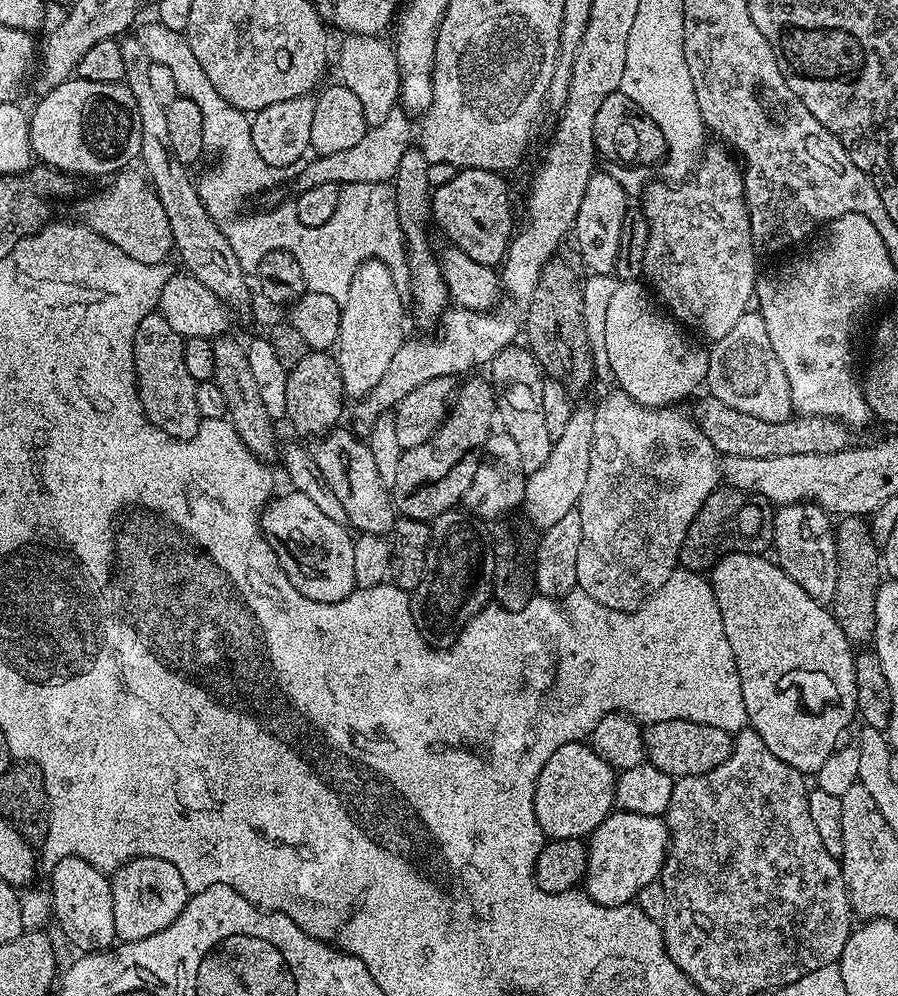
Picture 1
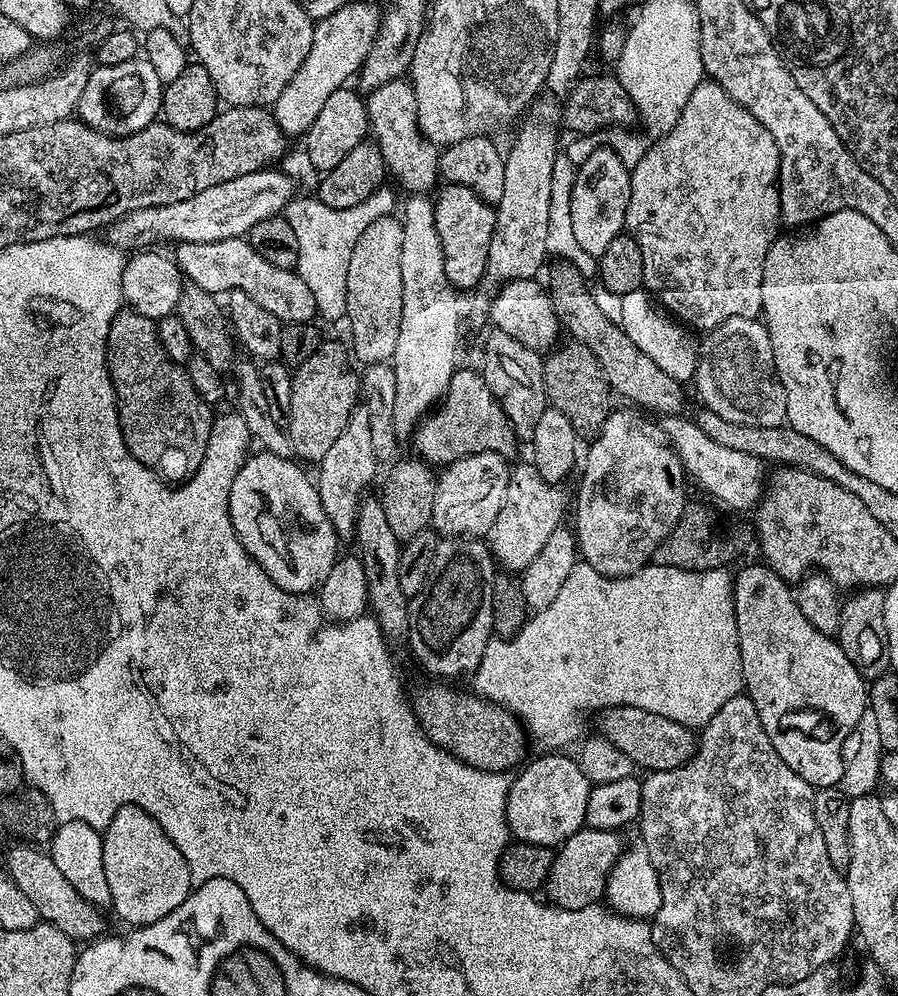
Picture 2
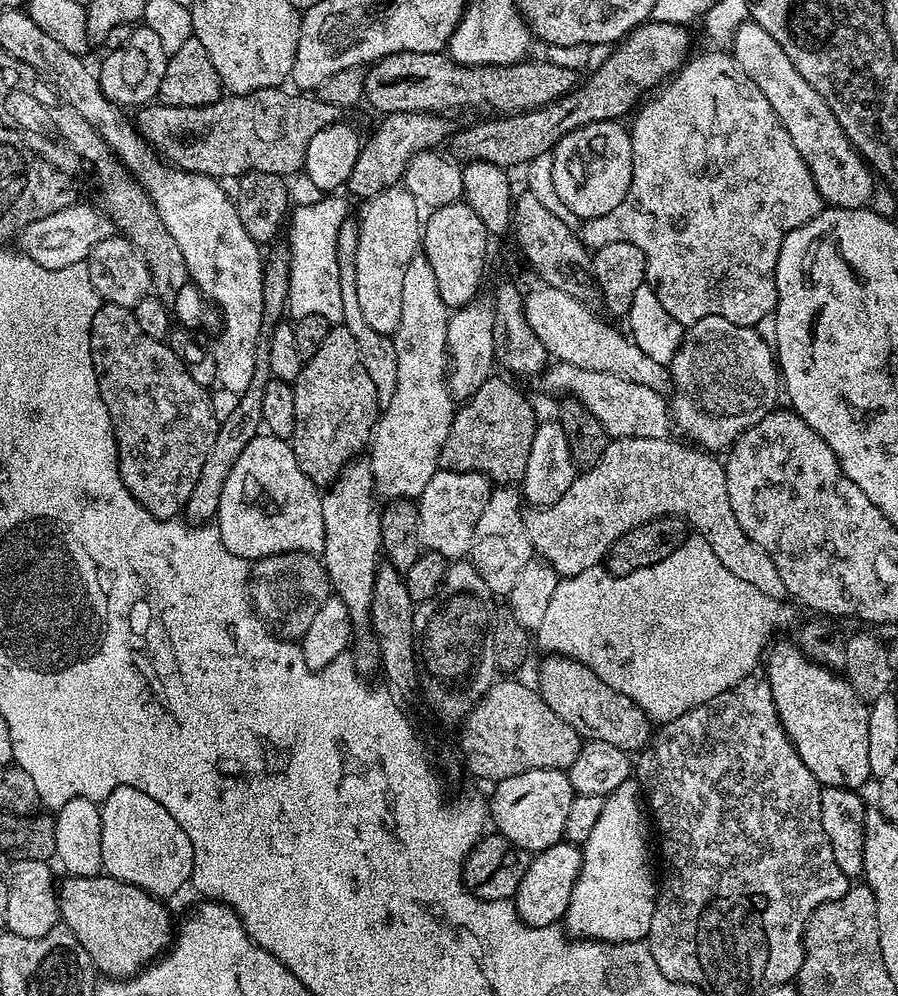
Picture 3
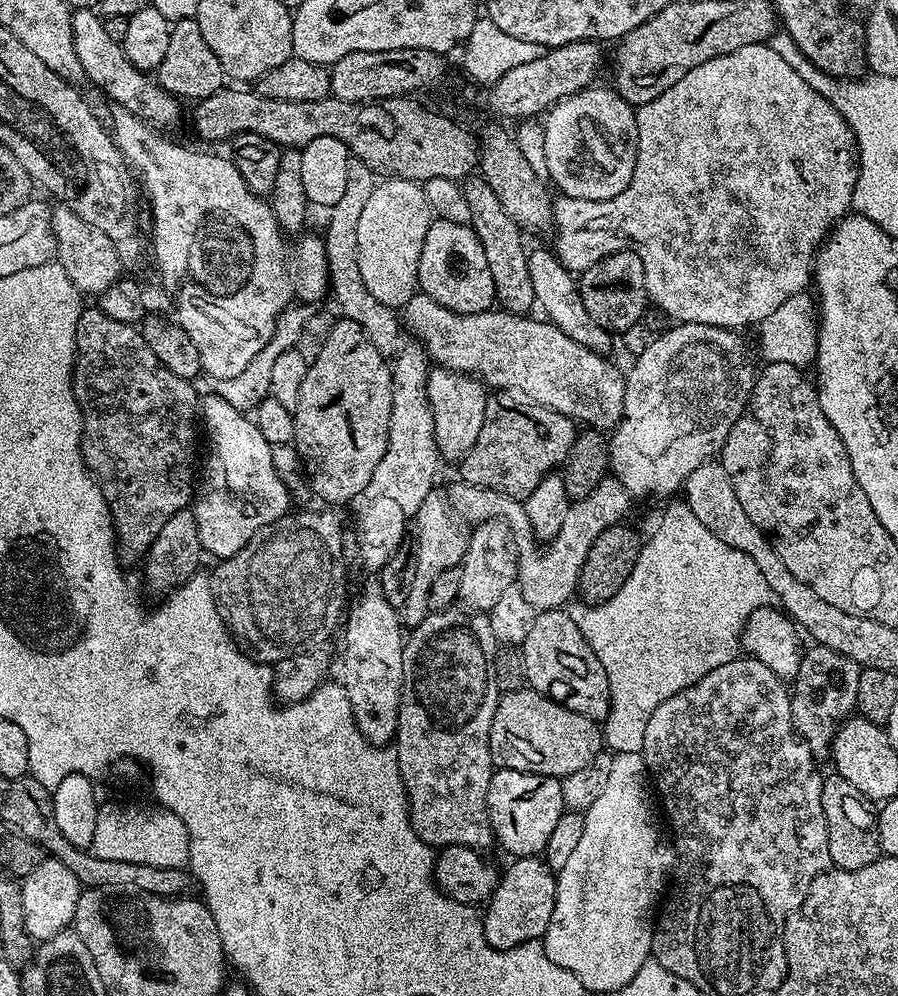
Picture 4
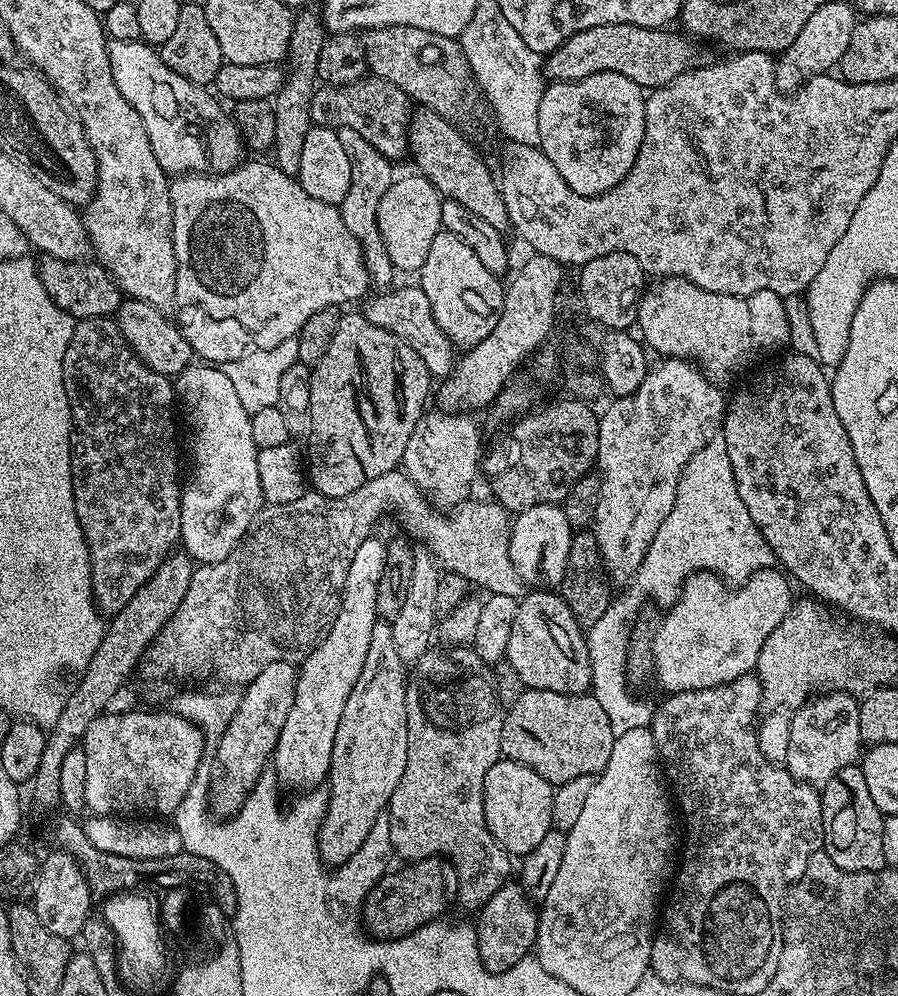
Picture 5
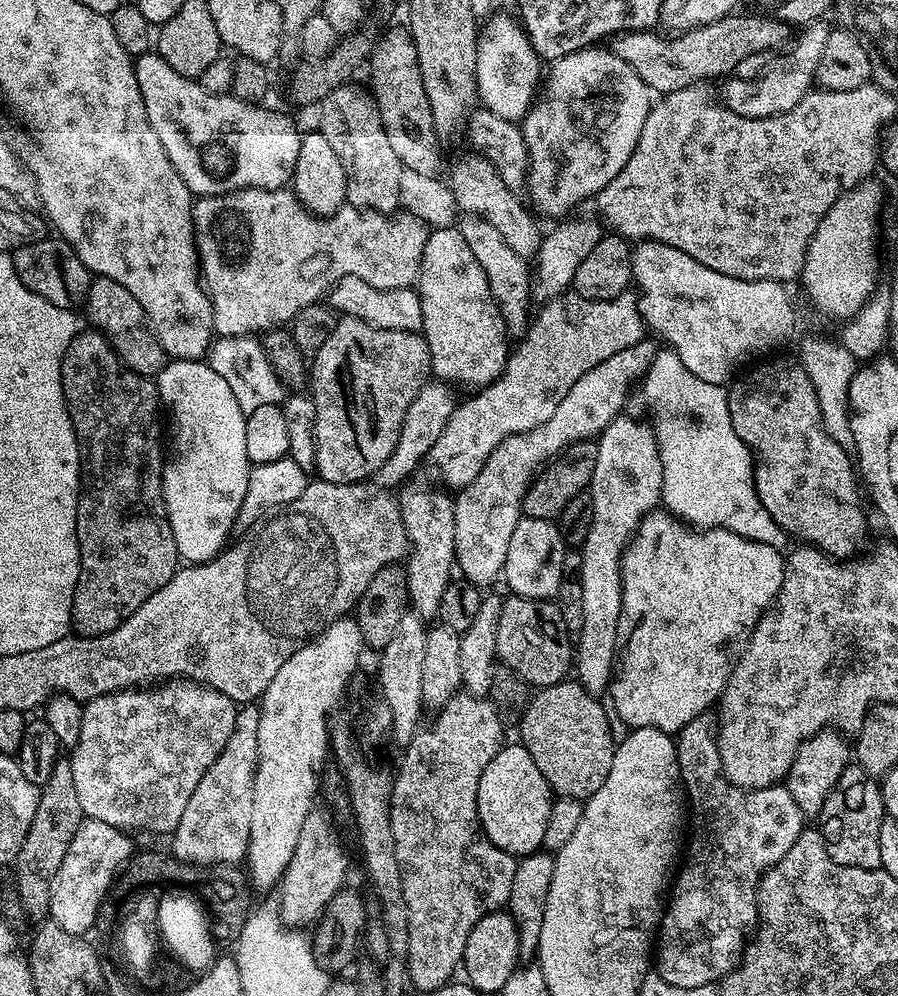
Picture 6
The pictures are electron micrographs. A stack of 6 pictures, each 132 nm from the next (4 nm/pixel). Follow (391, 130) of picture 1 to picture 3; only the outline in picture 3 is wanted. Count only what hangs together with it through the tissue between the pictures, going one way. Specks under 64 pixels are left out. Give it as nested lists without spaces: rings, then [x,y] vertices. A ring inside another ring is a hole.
[[[77,202],[54,214],[46,214],[46,218],[38,218],[38,222],[30,222],[30,226],[19,229],[18,248],[25,256],[38,262],[38,266],[46,266],[46,270],[62,270],[66,266],[84,264],[90,250],[94,250],[98,242],[112,235],[114,225],[99,207],[91,208],[88,204]]]

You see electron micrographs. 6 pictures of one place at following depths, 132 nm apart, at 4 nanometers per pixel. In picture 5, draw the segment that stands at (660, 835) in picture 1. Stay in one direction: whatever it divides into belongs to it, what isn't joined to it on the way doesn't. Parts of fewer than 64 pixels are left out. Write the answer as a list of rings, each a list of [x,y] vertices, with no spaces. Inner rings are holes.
[[[509,882],[503,884],[490,899],[478,909],[480,921],[475,921],[476,937],[478,938],[478,954],[482,958],[482,966],[491,972],[505,972],[514,966],[514,962],[522,962],[522,958],[529,955],[536,947],[536,922],[538,919],[537,909],[533,901],[528,899],[524,889],[519,883]]]

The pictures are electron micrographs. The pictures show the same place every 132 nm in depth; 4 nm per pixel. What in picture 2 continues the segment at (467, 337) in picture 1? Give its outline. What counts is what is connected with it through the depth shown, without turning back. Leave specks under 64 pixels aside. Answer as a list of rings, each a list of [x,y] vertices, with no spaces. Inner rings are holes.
[[[363,406],[357,407],[350,422],[346,422],[346,430],[338,434],[334,446],[326,450],[326,454],[318,462],[320,477],[315,477],[314,483],[320,495],[322,510],[336,527],[337,537],[351,537],[356,527],[356,515],[360,509],[360,501],[365,495],[368,483],[376,476],[378,461],[374,454],[374,445],[370,438],[370,418]]]

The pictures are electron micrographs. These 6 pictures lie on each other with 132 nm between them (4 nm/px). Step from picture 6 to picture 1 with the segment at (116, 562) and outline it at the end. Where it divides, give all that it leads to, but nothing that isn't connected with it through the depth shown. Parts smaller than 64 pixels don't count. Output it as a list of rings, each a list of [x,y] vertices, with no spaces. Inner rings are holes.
[[[159,311],[136,324],[132,338],[132,362],[136,371],[136,390],[148,422],[176,440],[188,440],[202,423],[196,397],[197,380],[190,378],[184,361],[185,337],[178,335],[165,322]]]

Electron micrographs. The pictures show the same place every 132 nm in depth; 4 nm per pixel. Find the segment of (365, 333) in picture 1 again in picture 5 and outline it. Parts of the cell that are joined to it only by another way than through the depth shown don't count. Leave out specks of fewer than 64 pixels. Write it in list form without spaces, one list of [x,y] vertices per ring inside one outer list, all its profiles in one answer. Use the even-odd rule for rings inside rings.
[[[419,174],[393,179],[390,190],[382,194],[382,202],[378,202],[378,218],[376,225],[384,240],[384,249],[390,258],[393,269],[397,273],[419,273],[426,262],[426,254],[430,250],[430,242],[442,230],[442,206],[439,190]]]

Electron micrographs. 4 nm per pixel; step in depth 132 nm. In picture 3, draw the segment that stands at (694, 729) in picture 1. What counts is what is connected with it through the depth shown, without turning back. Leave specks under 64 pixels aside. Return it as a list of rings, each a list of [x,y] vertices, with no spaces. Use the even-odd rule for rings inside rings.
[[[548,654],[540,664],[538,691],[546,706],[562,718],[584,740],[610,742],[629,754],[639,753],[648,747],[653,735],[654,724],[648,716],[626,694],[606,686],[590,666],[571,656]]]

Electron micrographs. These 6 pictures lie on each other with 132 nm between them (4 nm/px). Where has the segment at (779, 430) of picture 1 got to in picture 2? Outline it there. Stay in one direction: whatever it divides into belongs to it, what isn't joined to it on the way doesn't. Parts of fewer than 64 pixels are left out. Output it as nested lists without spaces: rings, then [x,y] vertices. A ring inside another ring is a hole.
[[[556,262],[552,269],[549,267],[546,288],[556,306],[556,316],[561,322],[563,331],[571,339],[587,344],[588,349],[598,358],[598,366],[608,379],[608,387],[613,393],[625,396],[632,404],[642,408],[649,408],[652,412],[660,412],[661,417],[679,416],[684,408],[685,385],[679,380],[670,378],[666,370],[658,370],[634,342],[624,333],[623,328],[615,319],[612,320],[596,305],[592,292],[588,289],[589,281],[584,278],[574,265],[565,262]]]

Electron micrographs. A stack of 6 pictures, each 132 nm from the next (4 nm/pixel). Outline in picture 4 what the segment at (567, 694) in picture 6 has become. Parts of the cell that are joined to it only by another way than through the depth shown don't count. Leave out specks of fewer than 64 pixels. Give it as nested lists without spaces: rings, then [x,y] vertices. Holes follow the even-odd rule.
[[[527,686],[519,692],[505,692],[490,726],[492,763],[496,768],[563,778],[574,774],[574,770],[582,770],[582,766],[590,766],[590,762],[601,755],[604,736],[600,728],[601,725],[586,714],[578,714]]]

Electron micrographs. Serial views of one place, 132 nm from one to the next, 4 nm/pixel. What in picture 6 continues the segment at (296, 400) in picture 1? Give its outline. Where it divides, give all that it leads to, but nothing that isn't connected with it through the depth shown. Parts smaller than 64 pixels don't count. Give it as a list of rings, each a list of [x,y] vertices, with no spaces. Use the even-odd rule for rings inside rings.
[[[340,316],[336,321],[334,330],[330,333],[330,338],[326,338],[326,342],[322,342],[322,350],[318,350],[310,360],[310,384],[312,380],[310,395],[316,411],[316,425],[314,426],[314,434],[316,435],[315,475],[319,479],[335,484],[359,484],[375,477],[376,471],[382,466],[382,462],[386,462],[386,458],[390,458],[390,454],[394,454],[394,446],[398,442],[398,434],[402,422],[406,418],[406,410],[415,402],[418,390],[422,390],[422,386],[429,383],[431,370],[432,355],[428,349],[428,343],[424,341],[420,332],[382,330],[378,326],[370,326],[353,316]]]

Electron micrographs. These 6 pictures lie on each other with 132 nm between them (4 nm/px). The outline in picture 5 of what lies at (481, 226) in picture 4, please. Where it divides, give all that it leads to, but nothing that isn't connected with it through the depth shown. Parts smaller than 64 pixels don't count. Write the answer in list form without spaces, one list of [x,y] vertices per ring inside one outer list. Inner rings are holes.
[[[417,107],[408,121],[408,152],[416,159],[419,175],[425,176],[439,190],[441,197],[454,202],[462,202],[466,210],[478,214],[478,218],[490,222],[494,230],[507,233],[510,225],[506,214],[506,202],[502,202],[502,194],[498,180],[492,177],[483,158],[476,153],[476,148],[467,140],[465,133],[455,124],[446,122],[434,110]]]

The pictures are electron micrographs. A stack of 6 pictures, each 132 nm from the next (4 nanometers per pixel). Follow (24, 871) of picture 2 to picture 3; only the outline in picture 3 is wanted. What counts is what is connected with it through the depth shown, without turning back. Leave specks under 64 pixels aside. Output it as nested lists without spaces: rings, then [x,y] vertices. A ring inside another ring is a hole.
[[[107,874],[98,876],[65,875],[59,881],[60,919],[63,927],[70,929],[74,938],[82,942],[82,950],[90,954],[92,964],[101,977],[113,980],[127,980],[136,976],[141,970],[153,963],[161,954],[169,951],[174,940],[174,924],[172,916],[163,899],[143,892],[138,886],[116,880]]]

